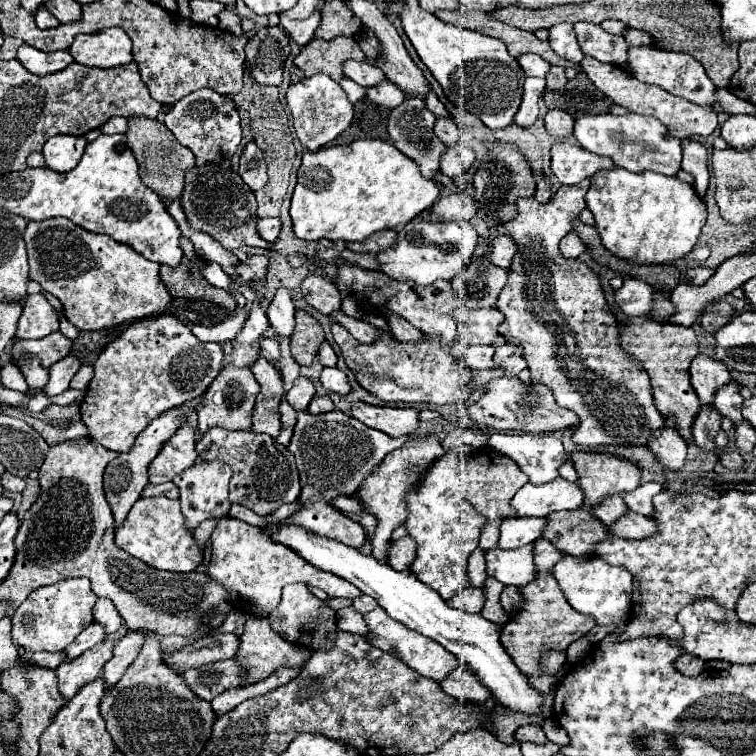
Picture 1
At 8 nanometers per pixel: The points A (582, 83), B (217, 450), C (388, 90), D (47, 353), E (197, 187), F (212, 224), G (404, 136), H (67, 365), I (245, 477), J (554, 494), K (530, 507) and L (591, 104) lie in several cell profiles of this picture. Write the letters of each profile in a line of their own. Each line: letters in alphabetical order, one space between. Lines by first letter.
A L
B I
C
D
E F
G
H
J K

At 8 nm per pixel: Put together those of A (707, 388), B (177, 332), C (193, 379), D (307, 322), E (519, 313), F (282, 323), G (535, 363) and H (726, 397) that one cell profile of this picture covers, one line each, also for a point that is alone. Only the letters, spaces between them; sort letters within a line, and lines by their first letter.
A
B C
D
E G
F
H

